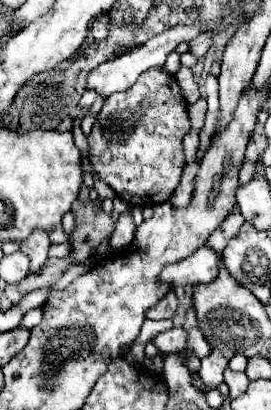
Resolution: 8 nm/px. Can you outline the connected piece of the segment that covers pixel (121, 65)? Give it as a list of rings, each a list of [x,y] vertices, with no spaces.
[[[176,24],[176,26],[168,28],[168,30],[164,30],[162,34],[152,36],[146,44],[134,48],[132,52],[126,52],[126,54],[122,54],[122,56],[118,56],[118,58],[114,58],[114,60],[108,60],[108,62],[96,66],[96,68],[90,72],[88,80],[86,80],[86,90],[94,90],[94,92],[96,92],[98,96],[102,96],[102,98],[108,98],[108,96],[114,94],[114,92],[124,92],[124,90],[128,90],[128,88],[136,82],[136,78],[138,78],[142,72],[146,72],[148,68],[164,66],[166,56],[168,56],[180,42],[190,42],[192,38],[196,38],[198,34],[202,34],[202,32],[206,32],[206,30],[208,30],[206,24]]]

